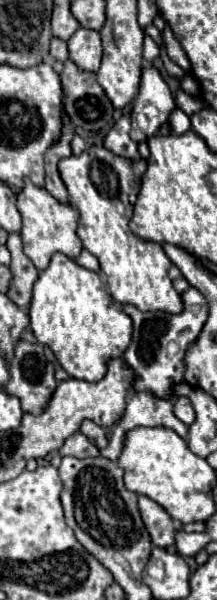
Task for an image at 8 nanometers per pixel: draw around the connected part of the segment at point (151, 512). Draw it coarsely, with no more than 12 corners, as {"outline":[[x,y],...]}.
{"outline":[[146,495],[138,507],[158,547],[174,543],[176,525],[166,509]]}

